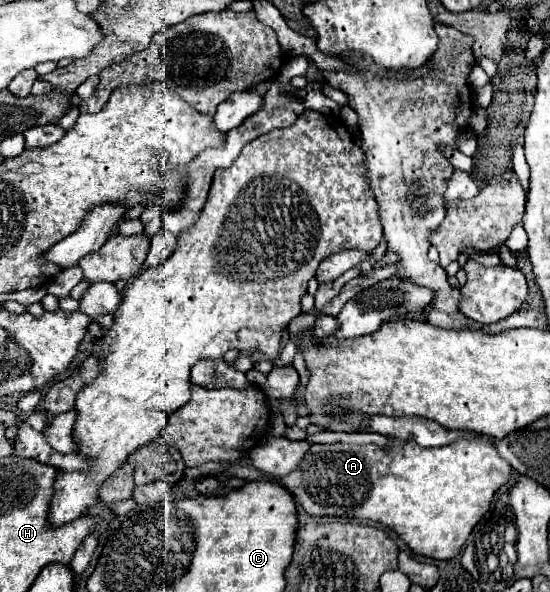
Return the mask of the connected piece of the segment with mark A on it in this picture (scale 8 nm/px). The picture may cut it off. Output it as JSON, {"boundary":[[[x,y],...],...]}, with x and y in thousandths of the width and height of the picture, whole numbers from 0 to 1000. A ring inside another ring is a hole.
{"boundary":[[[835,740],[835,743],[827,743],[827,747],[813,750],[813,753],[798,753],[798,757],[769,757],[769,753],[755,750],[755,747],[725,747],[725,743],[715,743],[715,750],[704,753],[704,757],[689,757],[689,753],[678,753],[678,750],[671,750],[671,753],[638,753],[638,750],[616,750],[613,747],[613,750],[569,750],[565,764],[558,764],[558,770],[551,774],[551,784],[544,784],[544,791],[536,797],[529,797],[529,804],[518,804],[507,818],[518,818],[518,824],[536,838],[540,848],[547,848],[547,855],[565,872],[671,875],[671,878],[693,882],[693,885],[707,889],[711,895],[718,895],[755,936],[791,943],[791,946],[816,946],[838,929],[838,922],[853,909],[864,885],[889,865],[889,855],[893,855],[893,848],[900,841],[900,831],[929,811],[929,801],[933,801],[929,784],[922,777],[915,777],[907,770],[907,764],[904,764],[904,753],[893,750],[893,743],[882,743],[882,740]]]}

